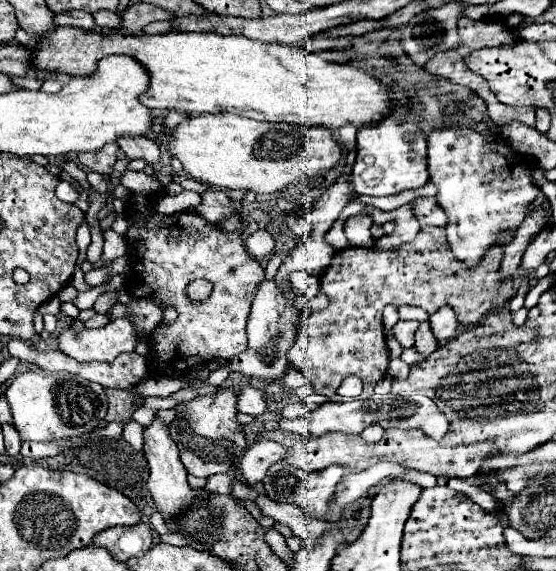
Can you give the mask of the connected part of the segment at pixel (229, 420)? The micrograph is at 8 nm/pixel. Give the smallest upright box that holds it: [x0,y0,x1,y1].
[170,388,246,478]

